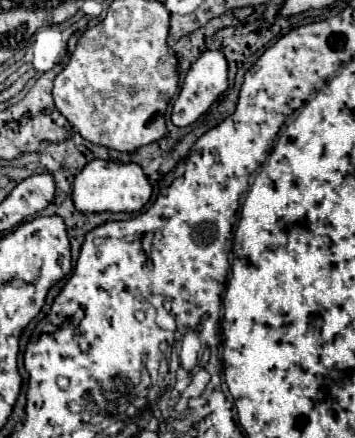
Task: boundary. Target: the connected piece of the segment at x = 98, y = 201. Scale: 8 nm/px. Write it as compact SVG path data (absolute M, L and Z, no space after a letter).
M93 159L87 163L73 179L73 205L77 211L89 215L89 213L133 213L139 211L151 197L151 185L143 173L143 169L135 163L115 163L115 161L101 161Z

